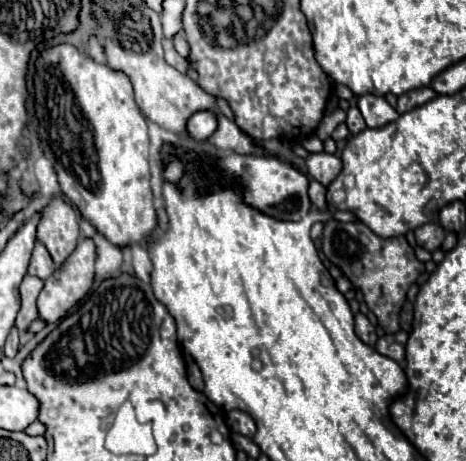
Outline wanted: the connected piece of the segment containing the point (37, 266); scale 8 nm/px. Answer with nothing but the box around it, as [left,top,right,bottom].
[29,243,55,279]

